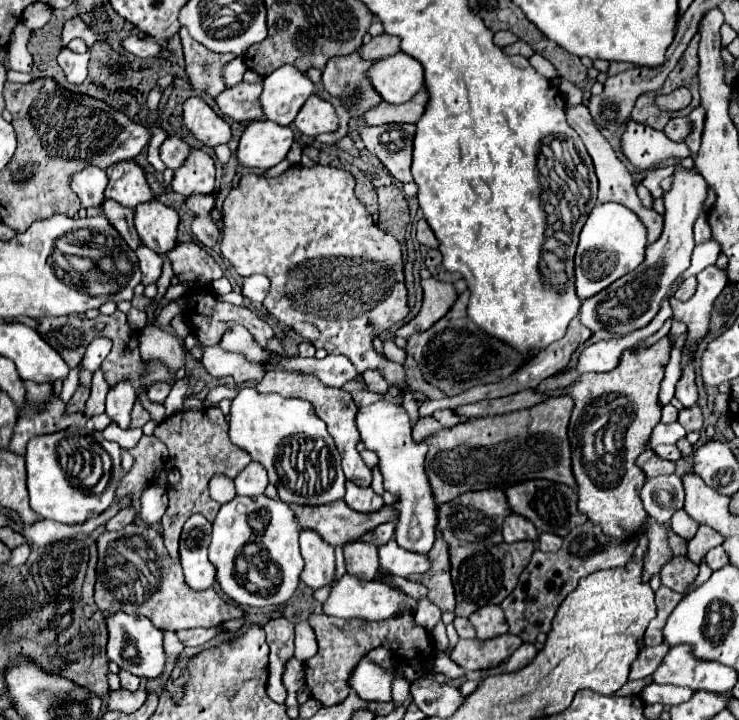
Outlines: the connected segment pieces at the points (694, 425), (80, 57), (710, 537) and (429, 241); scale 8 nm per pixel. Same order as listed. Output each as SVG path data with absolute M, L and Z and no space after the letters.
M694 406L694 408L682 408L680 416L678 416L678 422L684 426L686 432L700 430L702 428L702 412L700 412L700 408L698 406Z
M62 48L60 54L58 54L58 64L60 68L64 70L66 78L74 84L80 84L84 82L86 74L88 74L88 62L90 59L90 50L86 53L78 54L78 52L72 52L70 48Z
M700 526L698 528L698 532L696 532L696 536L688 542L688 560L692 560L694 564L700 564L700 560L704 558L704 554L710 550L710 548L714 548L714 546L718 546L718 544L722 544L722 536L716 532L716 530L712 530L712 528L708 528L708 526Z
M418 220L418 224L416 224L416 238L418 238L420 244L424 244L428 248L436 248L438 246L438 240L436 240L436 236L430 230L426 220Z

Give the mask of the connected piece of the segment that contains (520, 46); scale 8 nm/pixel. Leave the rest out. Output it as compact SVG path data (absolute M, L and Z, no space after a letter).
M518 40L518 42L512 44L512 46L506 46L502 52L504 52L504 54L520 54L520 56L524 56L524 58L530 58L530 56L534 54L534 50L532 50L526 42L522 42L522 40Z

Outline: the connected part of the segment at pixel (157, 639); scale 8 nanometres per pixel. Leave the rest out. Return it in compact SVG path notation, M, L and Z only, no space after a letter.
M114 612L106 618L108 628L108 644L106 654L112 662L116 662L120 668L140 676L140 678L156 678L162 674L164 668L164 648L162 648L162 632L150 624L144 616L130 616L126 612Z

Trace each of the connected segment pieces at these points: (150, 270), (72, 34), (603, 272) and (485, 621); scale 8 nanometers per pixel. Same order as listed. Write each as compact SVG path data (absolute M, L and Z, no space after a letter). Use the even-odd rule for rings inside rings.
M140 244L140 248L136 250L136 256L140 260L140 270L142 270L142 284L152 284L158 280L160 272L162 272L162 258L158 254L154 254L148 246Z
M74 16L70 20L66 20L64 28L62 28L62 40L72 40L72 38L82 38L88 46L92 46L92 42L98 38L98 34L94 34L80 16Z
M616 202L596 204L590 212L576 250L576 292L580 300L594 296L600 288L606 288L626 272L634 270L644 260L646 248L646 228L634 212Z
M494 604L478 608L468 620L476 628L476 636L480 640L488 640L488 638L494 638L494 636L508 632L508 624L502 614L502 608L494 606Z

